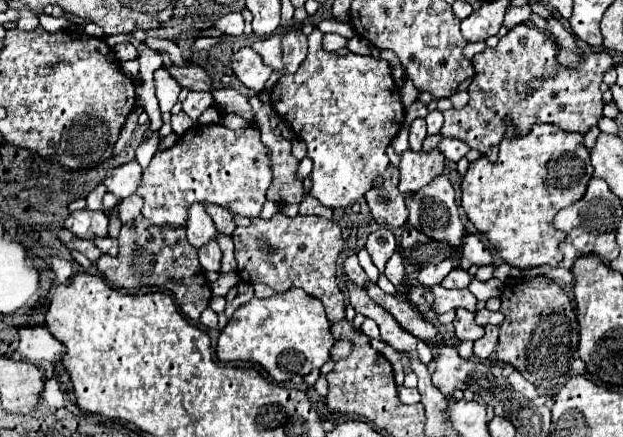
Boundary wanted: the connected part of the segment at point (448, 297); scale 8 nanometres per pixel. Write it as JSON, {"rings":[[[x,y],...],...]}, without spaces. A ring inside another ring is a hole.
{"rings":[[[436,285],[432,287],[434,291],[434,311],[440,315],[440,313],[446,313],[446,311],[452,311],[452,309],[468,309],[468,311],[476,311],[476,297],[468,291],[468,289],[444,289],[442,285]]]}

